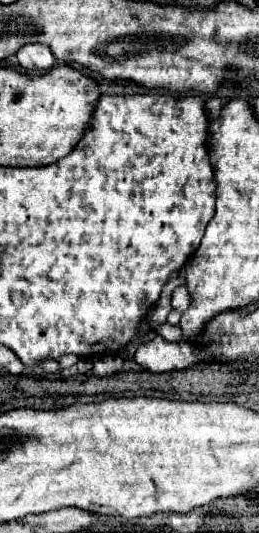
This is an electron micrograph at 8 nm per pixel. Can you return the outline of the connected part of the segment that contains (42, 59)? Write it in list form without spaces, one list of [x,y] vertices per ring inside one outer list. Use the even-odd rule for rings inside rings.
[[[25,44],[17,52],[17,60],[19,60],[21,68],[31,70],[31,72],[51,70],[55,66],[55,58],[53,58],[51,50],[43,44]]]

